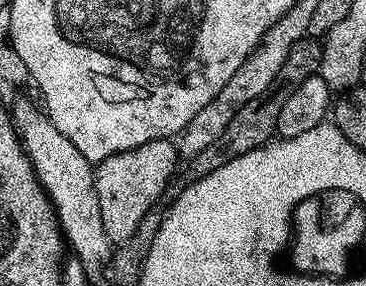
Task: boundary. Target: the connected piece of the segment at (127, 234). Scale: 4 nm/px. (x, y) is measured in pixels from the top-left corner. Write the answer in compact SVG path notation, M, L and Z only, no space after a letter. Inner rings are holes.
M158 139L137 145L137 149L129 149L125 153L110 155L95 167L97 201L101 201L101 225L105 225L105 233L112 244L122 245L133 238L143 218L162 197L175 171L175 162L180 162L180 159L176 144L171 139Z

